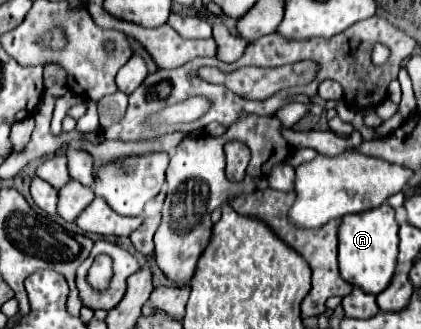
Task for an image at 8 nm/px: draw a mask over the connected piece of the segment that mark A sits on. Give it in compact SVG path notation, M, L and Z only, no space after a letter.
M384 203L372 211L354 213L340 219L338 229L338 263L344 281L364 289L366 293L378 295L390 283L396 273L398 257L398 223L394 219L394 209Z

